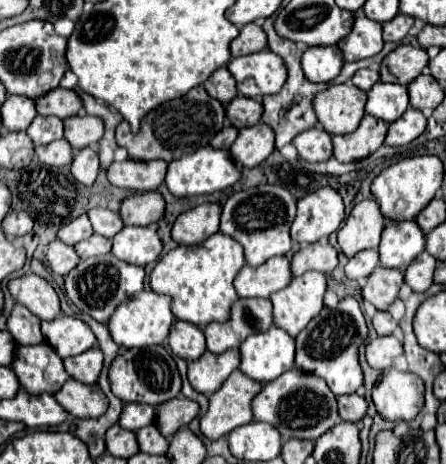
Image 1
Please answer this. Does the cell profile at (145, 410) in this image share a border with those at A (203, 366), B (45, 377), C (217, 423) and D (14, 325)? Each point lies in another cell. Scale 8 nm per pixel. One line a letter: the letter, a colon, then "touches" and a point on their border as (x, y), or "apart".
A: apart
B: apart
C: apart
D: apart

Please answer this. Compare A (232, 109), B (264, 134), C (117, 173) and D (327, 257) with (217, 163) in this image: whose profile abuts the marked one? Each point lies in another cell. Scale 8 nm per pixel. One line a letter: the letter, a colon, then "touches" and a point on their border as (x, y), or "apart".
A: apart
B: touches (234, 160)
C: touches (166, 173)
D: apart

